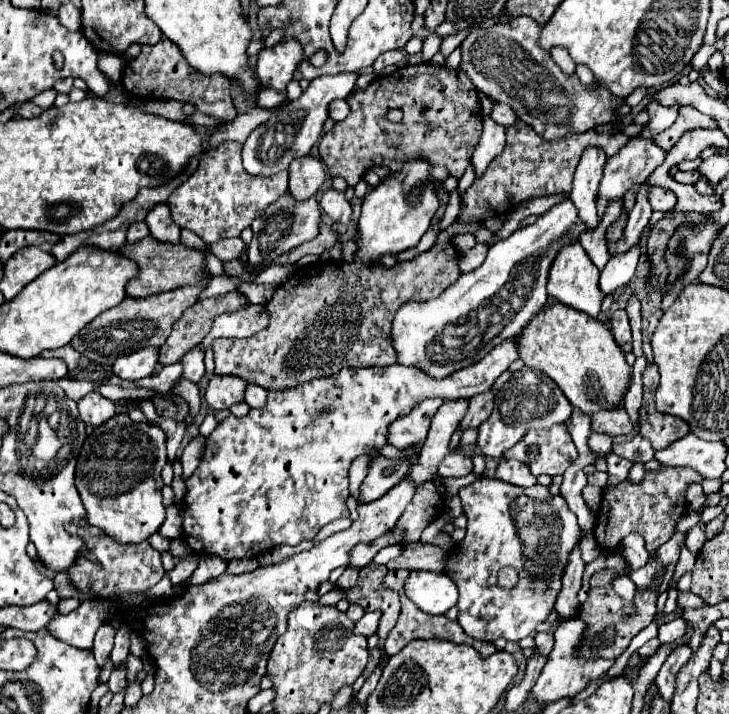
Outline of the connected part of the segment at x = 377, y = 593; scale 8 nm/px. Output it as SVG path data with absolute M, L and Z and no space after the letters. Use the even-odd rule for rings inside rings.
M370 562L362 572L354 588L350 590L330 590L324 596L320 596L320 604L336 606L338 600L350 600L356 598L364 610L382 610L382 620L378 626L378 636L380 636L380 646L386 640L388 632L394 628L398 614L400 614L400 596L394 590L384 588L384 574L388 574L386 566Z

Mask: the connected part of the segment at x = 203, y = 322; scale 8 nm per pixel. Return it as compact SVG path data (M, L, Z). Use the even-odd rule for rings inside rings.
M234 290L224 296L210 296L204 300L198 300L194 306L190 306L182 318L176 322L172 328L172 334L166 340L166 348L160 350L158 362L162 366L180 362L184 354L192 348L198 346L198 342L208 334L212 326L212 318L222 312L234 312L246 306L246 300Z

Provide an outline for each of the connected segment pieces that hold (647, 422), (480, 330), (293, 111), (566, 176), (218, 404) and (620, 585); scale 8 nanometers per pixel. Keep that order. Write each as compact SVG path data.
M648 364L644 374L644 402L642 402L642 436L648 438L652 442L654 450L662 450L668 444L680 440L682 436L686 436L688 424L682 418L676 416L668 416L668 414L660 414L654 406L654 392L658 388L658 368L654 364Z
M564 200L538 216L532 226L518 228L506 240L496 242L480 268L462 274L438 298L400 306L392 320L396 362L416 366L432 378L446 378L482 360L502 340L520 334L548 302L546 278L552 260L562 246L576 242L582 232L586 226L580 222L576 206Z
M334 74L334 76L320 76L310 82L310 86L302 92L298 100L288 100L264 126L252 130L252 134L244 142L242 150L242 164L244 170L252 176L272 176L280 170L288 170L294 158L308 156L312 146L320 140L322 126L328 120L328 106L332 100L346 98L356 84L358 74Z
M518 122L510 128L506 128L506 148L502 150L502 154L498 154L490 162L484 176L474 180L474 184L466 190L460 222L472 224L472 222L486 220L492 214L496 214L494 206L498 206L498 216L500 216L504 212L516 210L518 204L528 202L532 198L568 194L572 190L574 170L580 162L582 152L588 146L600 146L604 150L606 158L610 158L612 154L618 154L624 148L624 142L628 142L628 138L630 136L626 136L626 134L610 136L610 134L598 134L594 130L588 130L584 134L572 134L568 138L558 138L558 140L546 142L540 136L536 136L536 132L524 122Z
M212 376L206 388L206 402L216 410L230 408L232 404L244 402L246 386L248 382L236 376Z
M620 576L614 580L614 590L622 596L622 600L626 602L626 612L630 614L632 606L634 606L634 592L636 592L634 582L628 576Z

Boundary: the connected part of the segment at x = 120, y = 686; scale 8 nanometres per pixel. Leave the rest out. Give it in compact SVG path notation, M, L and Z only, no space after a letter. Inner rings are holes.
M126 664L124 666L120 666L120 668L116 668L116 670L112 670L112 676L110 676L110 680L108 680L108 688L110 688L110 692L122 692L124 690L124 686L126 686Z

